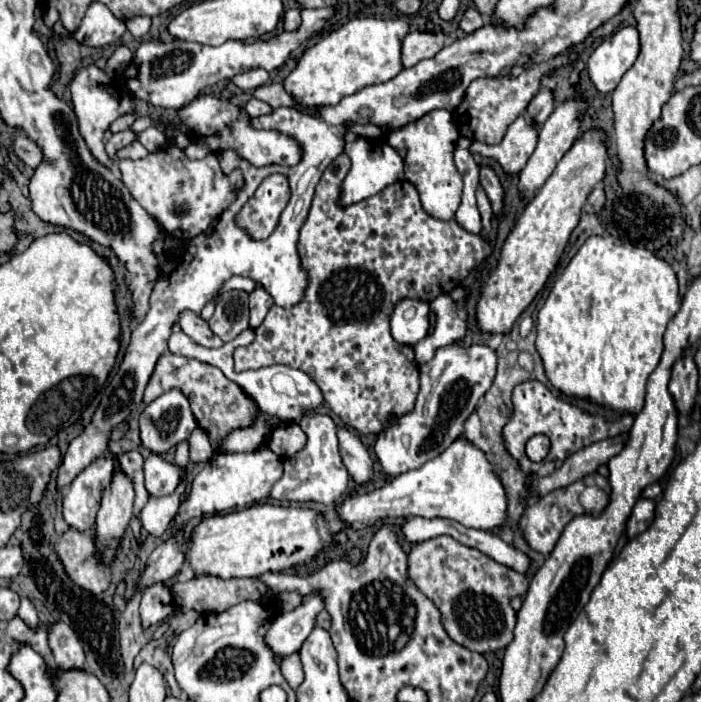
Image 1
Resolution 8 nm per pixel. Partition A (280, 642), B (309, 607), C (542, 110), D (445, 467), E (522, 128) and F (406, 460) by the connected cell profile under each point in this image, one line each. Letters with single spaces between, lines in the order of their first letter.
A B
C
D
E
F

